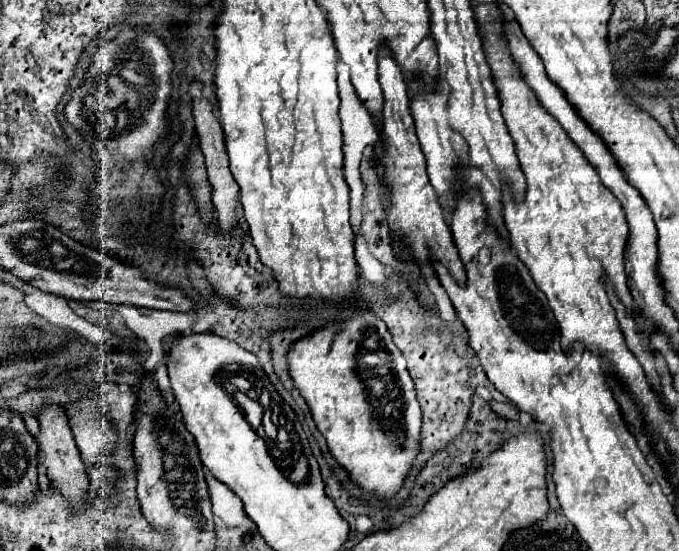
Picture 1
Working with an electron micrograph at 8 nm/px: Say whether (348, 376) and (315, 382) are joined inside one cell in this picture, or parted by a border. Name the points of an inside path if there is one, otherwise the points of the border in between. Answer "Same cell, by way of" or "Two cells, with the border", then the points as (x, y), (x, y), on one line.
Same cell, by way of (342, 380)

